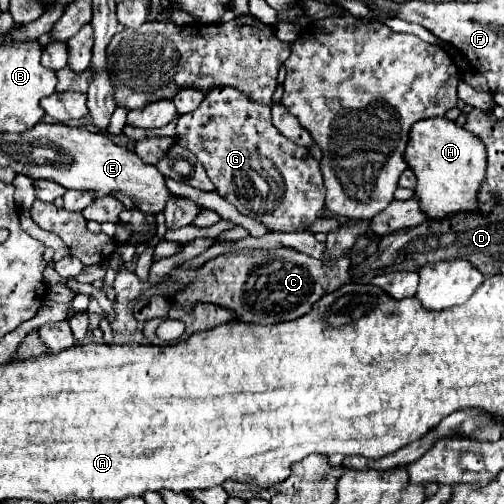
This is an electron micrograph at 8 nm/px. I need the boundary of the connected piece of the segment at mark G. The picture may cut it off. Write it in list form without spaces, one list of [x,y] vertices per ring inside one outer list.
[[[227,86],[223,90],[211,90],[197,110],[183,114],[175,126],[175,140],[187,148],[205,166],[207,176],[217,188],[217,194],[229,200],[243,216],[249,216],[275,232],[301,232],[313,220],[317,220],[325,208],[325,186],[319,162],[305,146],[297,146],[271,122],[271,106],[251,102],[247,94]]]

